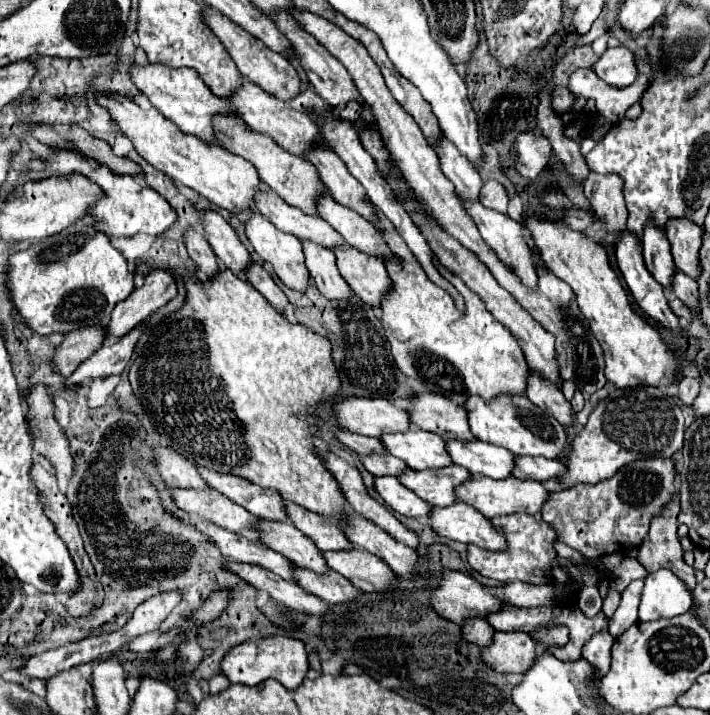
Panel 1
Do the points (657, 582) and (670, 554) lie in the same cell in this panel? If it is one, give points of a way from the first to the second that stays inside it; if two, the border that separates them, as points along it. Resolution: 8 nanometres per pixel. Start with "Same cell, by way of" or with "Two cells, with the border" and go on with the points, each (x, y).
Two cells, with the border (648, 573), (653, 573), (659, 569), (669, 569), (676, 577), (680, 578), (680, 581), (687, 586), (687, 590), (693, 595)

